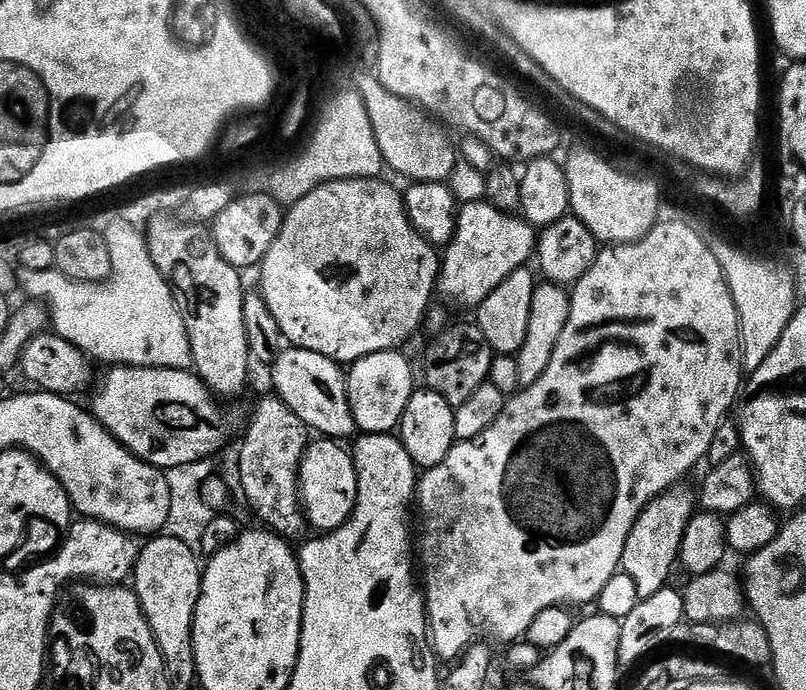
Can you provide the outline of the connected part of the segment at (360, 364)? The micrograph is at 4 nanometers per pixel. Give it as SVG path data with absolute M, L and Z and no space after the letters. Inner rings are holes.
M400 350L370 354L347 369L350 410L361 433L391 433L403 418L414 391L412 364L403 356L404 354Z

